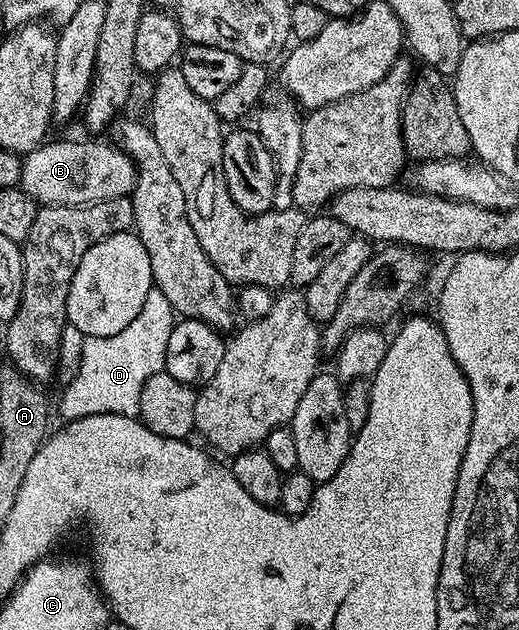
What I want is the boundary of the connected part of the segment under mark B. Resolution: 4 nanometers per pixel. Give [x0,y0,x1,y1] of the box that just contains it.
[20,142,138,206]

